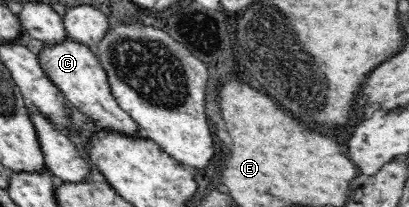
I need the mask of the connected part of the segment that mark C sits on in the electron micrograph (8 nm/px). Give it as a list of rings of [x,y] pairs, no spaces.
[[[67,37],[63,42],[54,45],[45,44],[44,48],[36,55],[40,59],[41,69],[64,94],[66,100],[69,100],[83,114],[87,114],[100,128],[117,131],[117,133],[127,133],[133,137],[142,136],[134,118],[131,118],[119,106],[116,98],[112,95],[107,73],[87,45]]]

